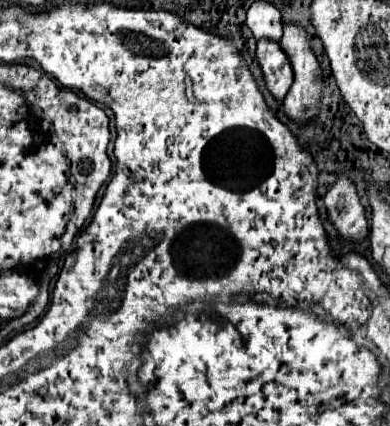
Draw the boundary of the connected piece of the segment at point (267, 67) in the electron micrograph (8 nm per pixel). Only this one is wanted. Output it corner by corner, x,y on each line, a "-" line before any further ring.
260,40
256,48
256,58
262,68
266,88
272,92
276,100
284,100
292,86
292,68
288,62
288,56
282,52
278,42
272,40

